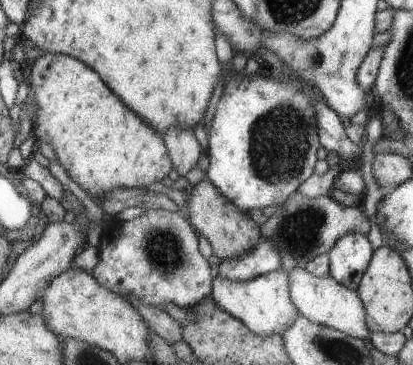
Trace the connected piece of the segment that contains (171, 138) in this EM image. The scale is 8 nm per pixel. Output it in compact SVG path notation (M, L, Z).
M168 129L163 134L167 145L168 155L175 163L176 171L180 177L185 176L190 169L203 160L203 152L194 135L194 129Z

